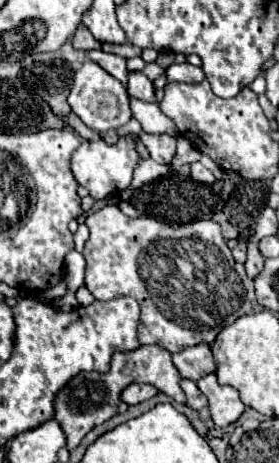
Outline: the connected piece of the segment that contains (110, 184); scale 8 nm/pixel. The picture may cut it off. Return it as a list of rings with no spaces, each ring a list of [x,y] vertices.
[[[131,135],[121,137],[119,143],[113,145],[113,147],[107,145],[103,139],[95,141],[95,143],[93,141],[83,141],[79,145],[79,149],[73,153],[71,169],[73,169],[73,175],[75,175],[77,183],[89,189],[89,195],[93,195],[95,199],[105,199],[113,191],[121,193],[123,189],[129,187],[129,183],[133,179],[133,171],[139,165],[139,159],[141,157],[135,151],[135,143],[133,143]]]

